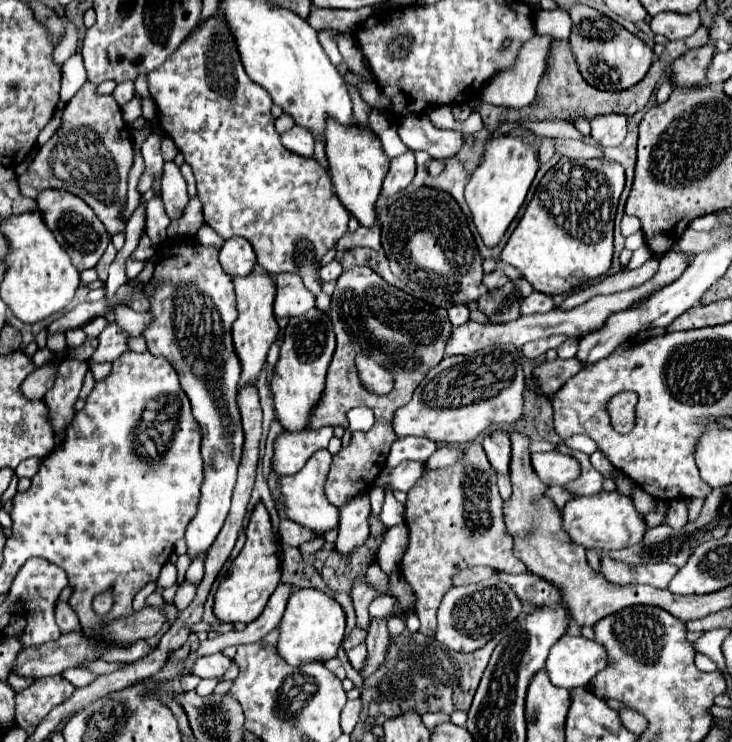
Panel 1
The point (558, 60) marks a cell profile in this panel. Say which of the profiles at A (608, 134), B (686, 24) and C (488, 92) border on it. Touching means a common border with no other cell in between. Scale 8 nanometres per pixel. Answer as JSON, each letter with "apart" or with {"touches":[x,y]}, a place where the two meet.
{"A":{"touches":[609,113]},"B":{"touches":[684,39]},"C":{"touches":[502,106]}}

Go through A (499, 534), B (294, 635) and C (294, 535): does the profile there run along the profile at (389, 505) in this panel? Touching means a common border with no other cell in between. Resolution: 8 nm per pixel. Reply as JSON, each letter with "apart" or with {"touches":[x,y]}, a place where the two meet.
{"A":{"touches":[405,512]},"B":"apart","C":"apart"}

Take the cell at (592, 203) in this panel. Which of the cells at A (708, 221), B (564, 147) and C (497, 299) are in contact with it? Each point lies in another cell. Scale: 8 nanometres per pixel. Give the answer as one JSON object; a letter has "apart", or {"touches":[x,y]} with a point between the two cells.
{"A":"apart","B":{"touches":[581,159]},"C":{"touches":[528,282]}}

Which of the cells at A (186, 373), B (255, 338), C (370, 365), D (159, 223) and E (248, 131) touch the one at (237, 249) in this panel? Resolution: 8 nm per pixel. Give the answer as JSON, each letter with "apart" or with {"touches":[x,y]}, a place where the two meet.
{"A":{"touches":[221,266]},"B":{"touches":[246,274]},"C":"apart","D":"apart","E":{"touches":[249,242]}}

